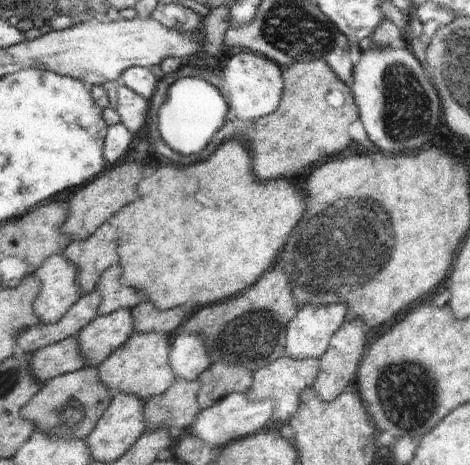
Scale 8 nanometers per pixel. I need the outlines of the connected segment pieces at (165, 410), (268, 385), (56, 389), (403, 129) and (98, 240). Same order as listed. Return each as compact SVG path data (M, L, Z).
M176 378L162 394L148 398L144 403L145 432L168 427L172 438L186 434L201 411L197 397L200 387L198 379Z
M288 355L279 356L267 367L259 368L253 374L253 383L246 396L251 401L273 400L275 402L275 414L272 418L272 426L279 427L286 424L287 420L298 410L301 404L302 392L308 387L312 387L315 380L319 378L321 372L318 357L305 359L295 359Z
M88 365L42 384L40 392L23 406L21 413L36 423L38 430L54 434L56 439L86 439L111 406L113 394L101 380L99 367Z
M371 44L368 48L362 49L358 57L358 63L352 68L351 78L347 84L352 87L354 98L360 107L361 115L358 122L363 124L368 138L374 142L378 150L388 154L420 150L432 138L436 126L443 118L441 102L430 84L432 79L429 78L429 73L420 65L414 53L405 46L396 48Z
M106 222L90 238L78 239L64 252L63 255L69 261L72 261L77 268L77 272L80 272L80 286L84 295L95 290L104 271L107 271L111 266L119 264L116 234L116 228L110 222Z

